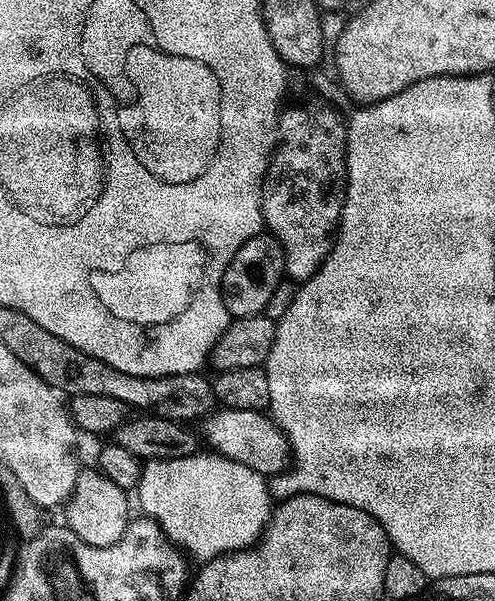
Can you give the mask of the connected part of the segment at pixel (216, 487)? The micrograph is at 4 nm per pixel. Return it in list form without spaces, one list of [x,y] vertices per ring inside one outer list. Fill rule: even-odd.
[[[218,454],[203,455],[177,460],[181,478],[191,480],[193,494],[201,494],[199,502],[191,500],[191,520],[187,520],[187,514],[163,514],[163,504],[149,504],[149,484],[163,484],[163,460],[149,460],[143,464],[137,504],[142,515],[154,520],[176,548],[188,557],[196,556],[199,562],[208,562],[218,556],[226,556],[229,552],[251,548],[271,522],[273,497],[268,477],[257,474],[257,470],[249,470],[249,466],[223,468],[227,461],[225,457]]]

